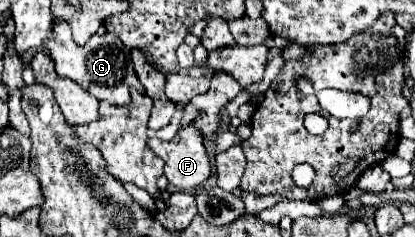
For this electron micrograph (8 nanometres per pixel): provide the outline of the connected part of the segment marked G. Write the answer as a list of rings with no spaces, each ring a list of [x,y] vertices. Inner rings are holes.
[[[54,21],[54,37],[50,37],[50,41],[46,41],[46,47],[56,63],[56,73],[72,79],[82,89],[86,89],[90,95],[94,95],[98,101],[108,101],[110,105],[122,107],[132,101],[130,89],[138,89],[140,93],[144,93],[144,89],[134,73],[134,67],[130,65],[130,61],[132,61],[130,51],[112,33],[92,35],[86,41],[86,45],[80,47],[72,41],[72,31],[68,29],[68,25]]]

